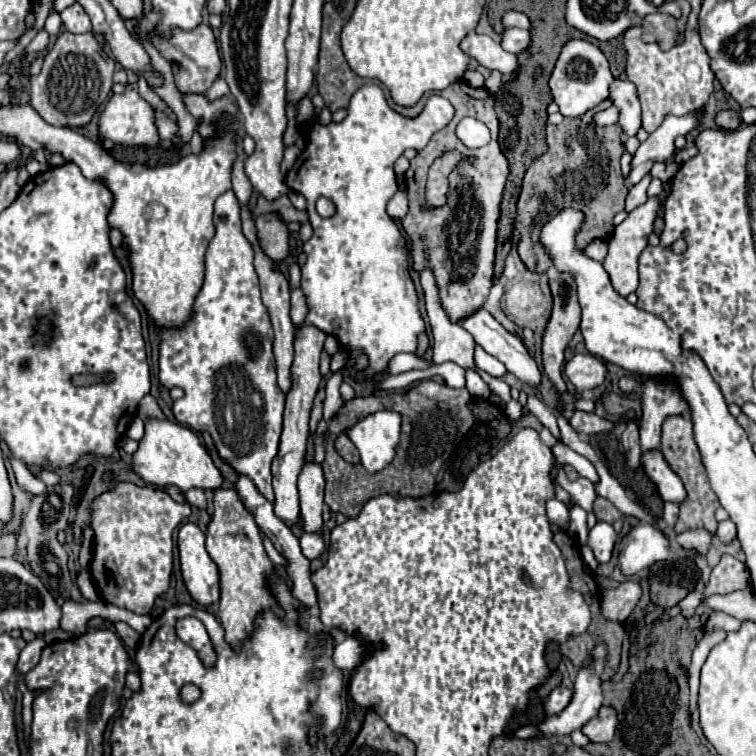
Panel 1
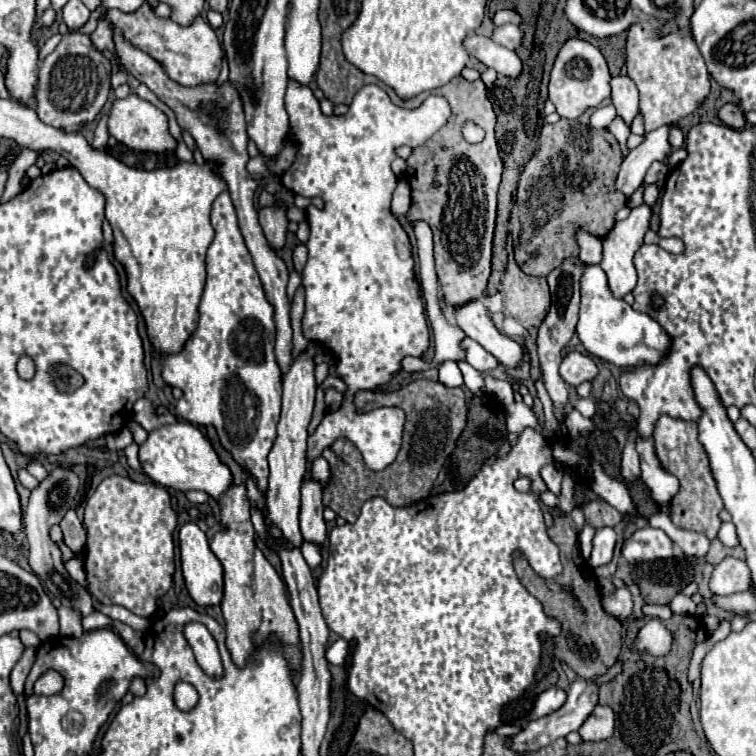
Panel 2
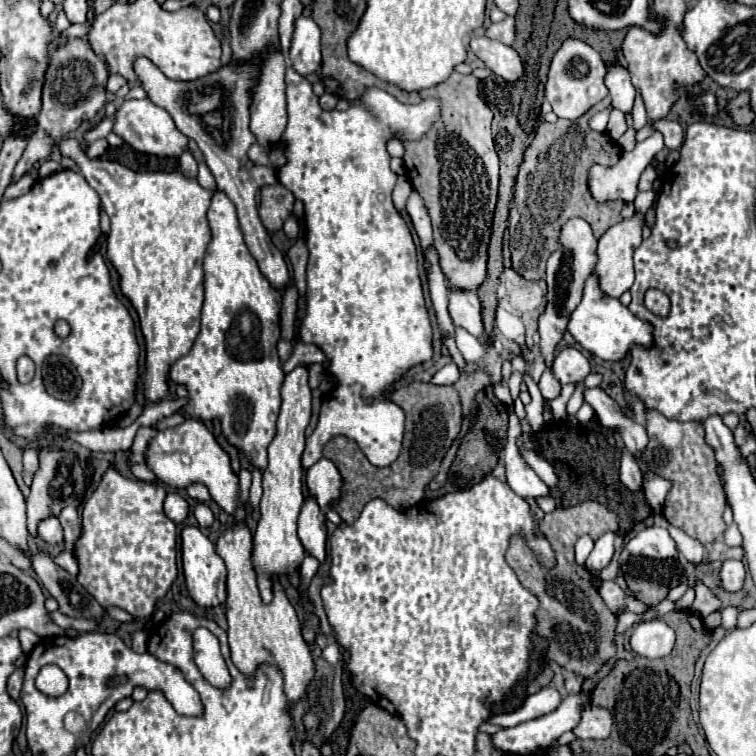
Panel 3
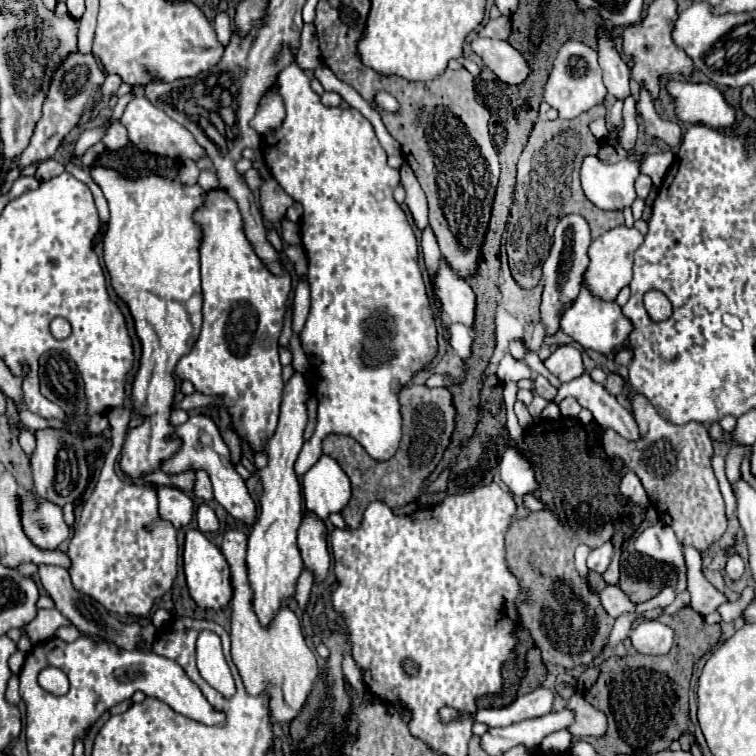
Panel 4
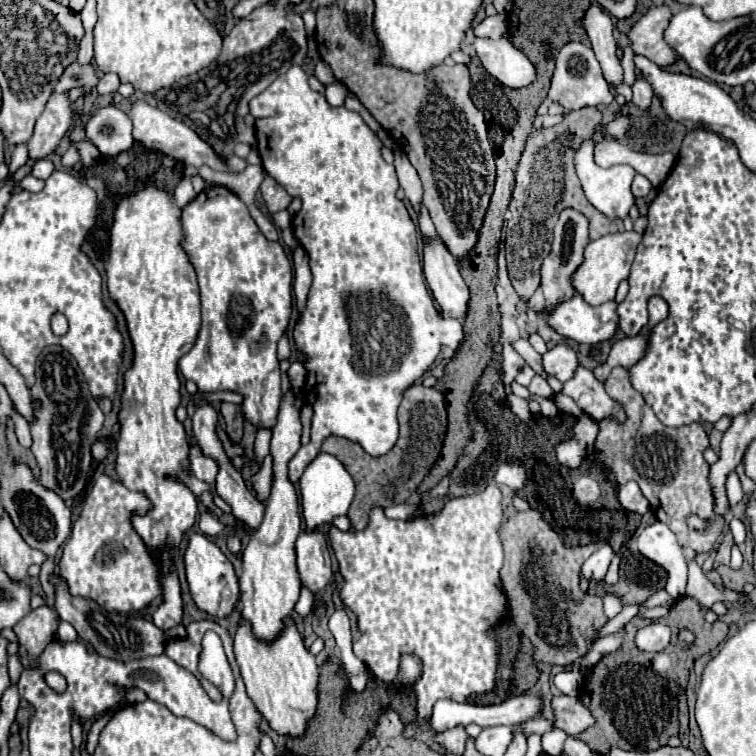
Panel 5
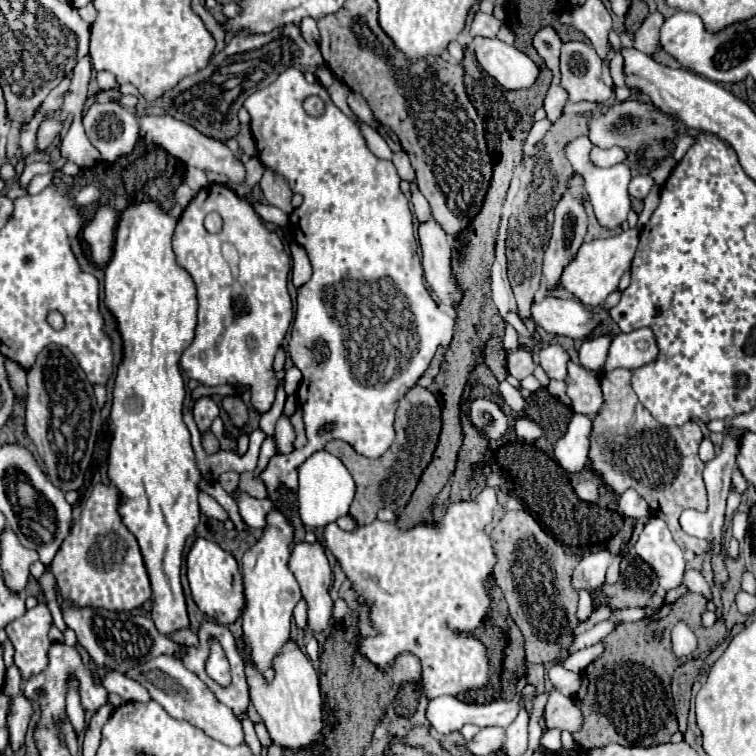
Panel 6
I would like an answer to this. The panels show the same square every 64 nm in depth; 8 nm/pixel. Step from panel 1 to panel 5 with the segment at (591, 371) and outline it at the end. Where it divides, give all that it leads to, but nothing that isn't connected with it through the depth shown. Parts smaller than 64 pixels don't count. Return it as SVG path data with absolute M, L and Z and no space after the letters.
M556 344L556 346L552 346L552 348L542 356L542 360L544 360L544 370L546 370L550 376L558 378L560 382L566 382L566 380L574 374L574 370L576 370L576 366L578 366L576 352L574 352L570 346L566 346L566 344Z

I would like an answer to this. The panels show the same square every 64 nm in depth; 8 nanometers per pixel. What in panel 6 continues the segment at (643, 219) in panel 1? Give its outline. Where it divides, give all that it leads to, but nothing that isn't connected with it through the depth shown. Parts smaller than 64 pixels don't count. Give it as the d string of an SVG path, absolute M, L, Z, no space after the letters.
M636 228L624 230L618 236L594 240L590 244L584 242L580 246L580 252L576 252L576 256L572 258L572 264L568 264L568 268L564 268L564 272L560 276L560 286L564 290L568 290L574 298L578 298L584 306L600 306L606 300L606 296L618 288L622 274L630 268L636 246L638 246Z

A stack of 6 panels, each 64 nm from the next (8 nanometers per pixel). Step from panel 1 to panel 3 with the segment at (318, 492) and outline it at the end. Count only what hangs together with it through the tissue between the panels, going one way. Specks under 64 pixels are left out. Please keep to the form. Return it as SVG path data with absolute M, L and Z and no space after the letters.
M308 498L302 506L298 518L298 538L306 552L320 564L326 560L326 518L312 498Z

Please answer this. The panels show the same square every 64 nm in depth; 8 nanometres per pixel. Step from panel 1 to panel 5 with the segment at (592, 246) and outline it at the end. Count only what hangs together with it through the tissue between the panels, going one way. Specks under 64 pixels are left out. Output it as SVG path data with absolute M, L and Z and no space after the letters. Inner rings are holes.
M564 208L554 226L552 250L542 262L542 292L546 298L546 310L550 310L554 304L574 296L574 288L570 284L570 274L580 266L582 250L586 244L588 244L588 218L574 208ZM535 375L530 382L530 386L528 386L528 390L532 392L532 394L538 396L544 396L544 398L550 398L550 396L554 396L553 390L550 388L547 380L542 377Z

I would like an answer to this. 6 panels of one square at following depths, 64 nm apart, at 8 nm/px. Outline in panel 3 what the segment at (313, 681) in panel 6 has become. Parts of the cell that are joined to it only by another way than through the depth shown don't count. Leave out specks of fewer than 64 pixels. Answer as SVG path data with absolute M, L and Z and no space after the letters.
M240 471L240 496L242 496L242 506L236 512L238 526L232 530L222 532L216 552L224 560L228 568L228 600L226 600L226 618L228 618L228 642L230 642L230 652L232 652L232 662L234 666L244 672L244 676L252 676L260 664L280 664L280 672L284 672L284 694L288 700L292 700L292 706L298 704L304 698L304 692L308 690L308 684L312 682L312 676L316 674L316 664L312 658L312 652L308 644L304 644L304 636L300 632L300 620L288 602L284 588L276 582L274 586L274 600L270 604L262 604L258 586L256 586L256 572L250 562L250 548L252 548L252 532L244 524L246 520L246 500L248 500L248 490L250 490L252 475L249 471Z

